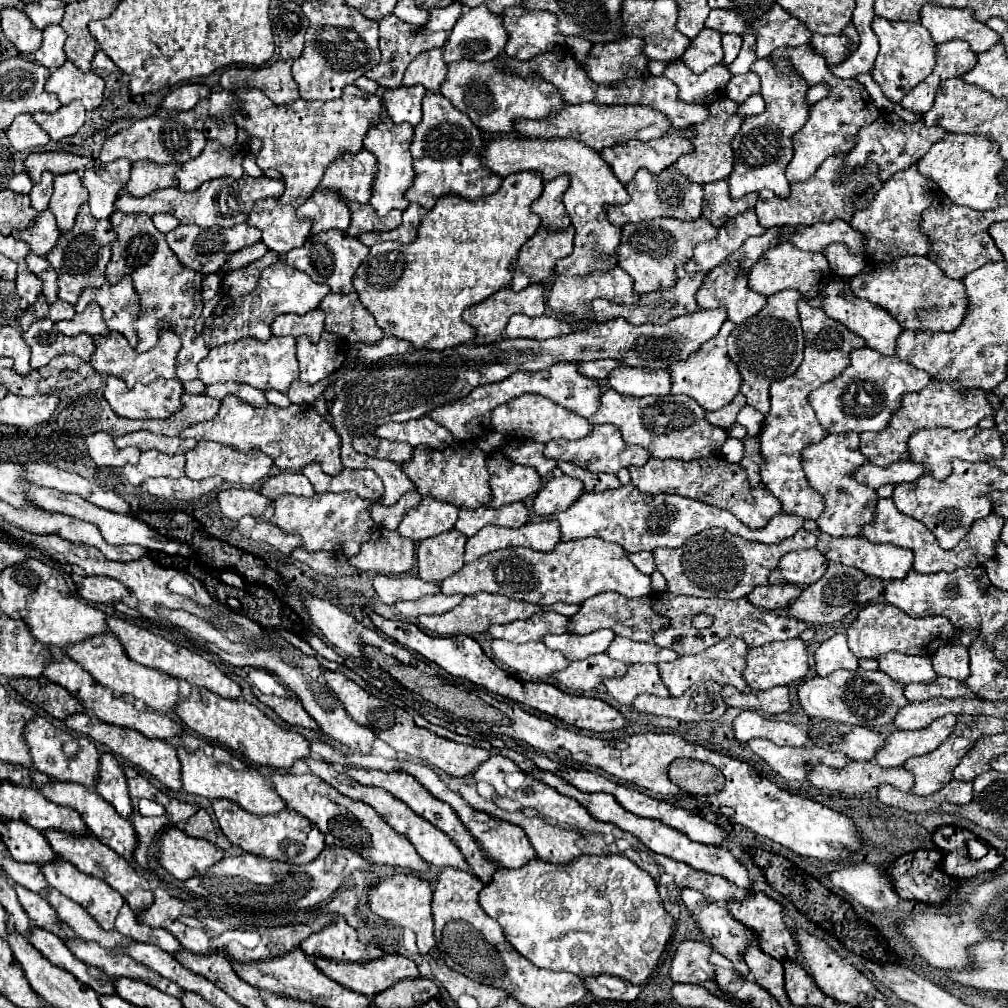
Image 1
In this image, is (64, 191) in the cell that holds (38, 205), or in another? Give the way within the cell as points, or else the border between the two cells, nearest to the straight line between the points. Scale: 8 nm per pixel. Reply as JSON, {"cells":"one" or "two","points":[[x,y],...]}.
{"cells":"two","points":[[48,210],[49,201],[51,200],[51,195],[54,191],[54,176]]}

